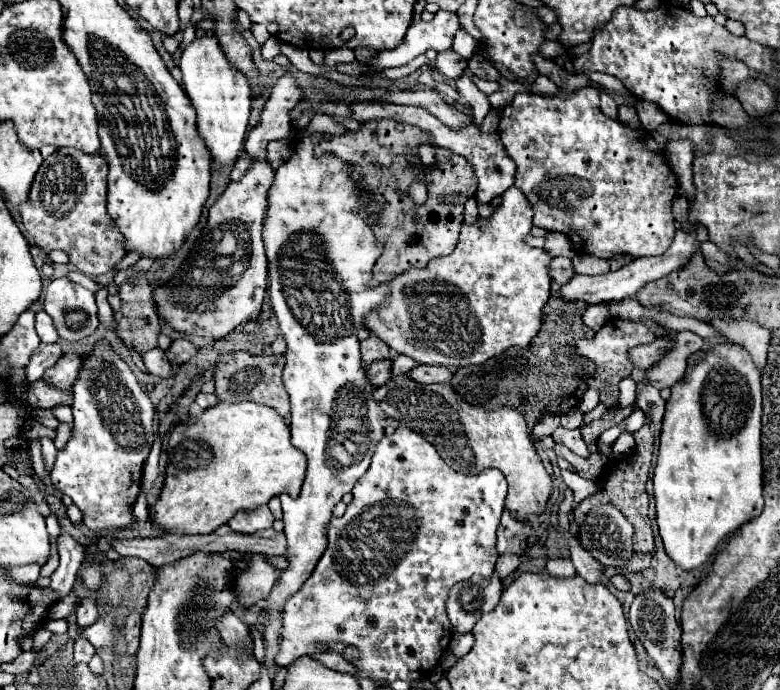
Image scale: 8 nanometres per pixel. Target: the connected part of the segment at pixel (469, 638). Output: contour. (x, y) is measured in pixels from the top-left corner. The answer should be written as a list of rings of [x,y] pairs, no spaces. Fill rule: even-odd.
[[[469,632],[469,634],[463,634],[463,636],[459,636],[457,644],[455,644],[455,642],[451,644],[451,652],[453,652],[455,656],[465,656],[465,654],[471,652],[473,642],[475,642],[475,636],[473,636],[471,632]]]

